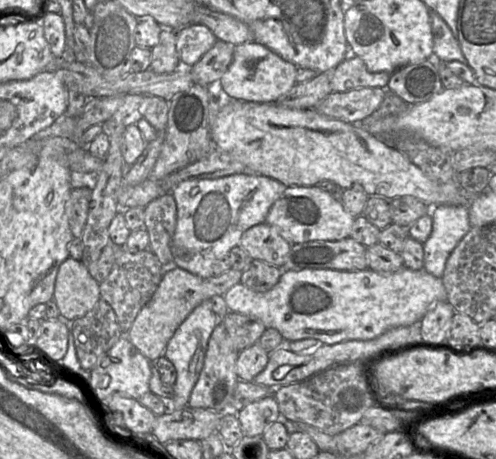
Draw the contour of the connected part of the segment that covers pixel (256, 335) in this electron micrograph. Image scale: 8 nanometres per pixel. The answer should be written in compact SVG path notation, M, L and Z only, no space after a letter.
M229 311L220 318L231 339L233 348L241 352L245 348L258 342L267 329L258 319Z

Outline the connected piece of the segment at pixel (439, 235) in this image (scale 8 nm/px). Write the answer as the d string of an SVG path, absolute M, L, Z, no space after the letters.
M455 205L433 206L433 231L424 246L424 269L442 278L446 262L458 243L471 229L469 207Z

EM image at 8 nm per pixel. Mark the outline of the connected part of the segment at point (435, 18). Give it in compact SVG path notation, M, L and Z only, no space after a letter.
M430 11L433 53L436 60L442 62L459 61L467 64L458 40L446 22L435 12Z

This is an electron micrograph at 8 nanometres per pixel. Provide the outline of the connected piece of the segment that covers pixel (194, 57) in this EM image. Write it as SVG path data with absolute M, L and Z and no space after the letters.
M189 24L176 30L176 50L182 68L190 68L218 41L204 25Z

